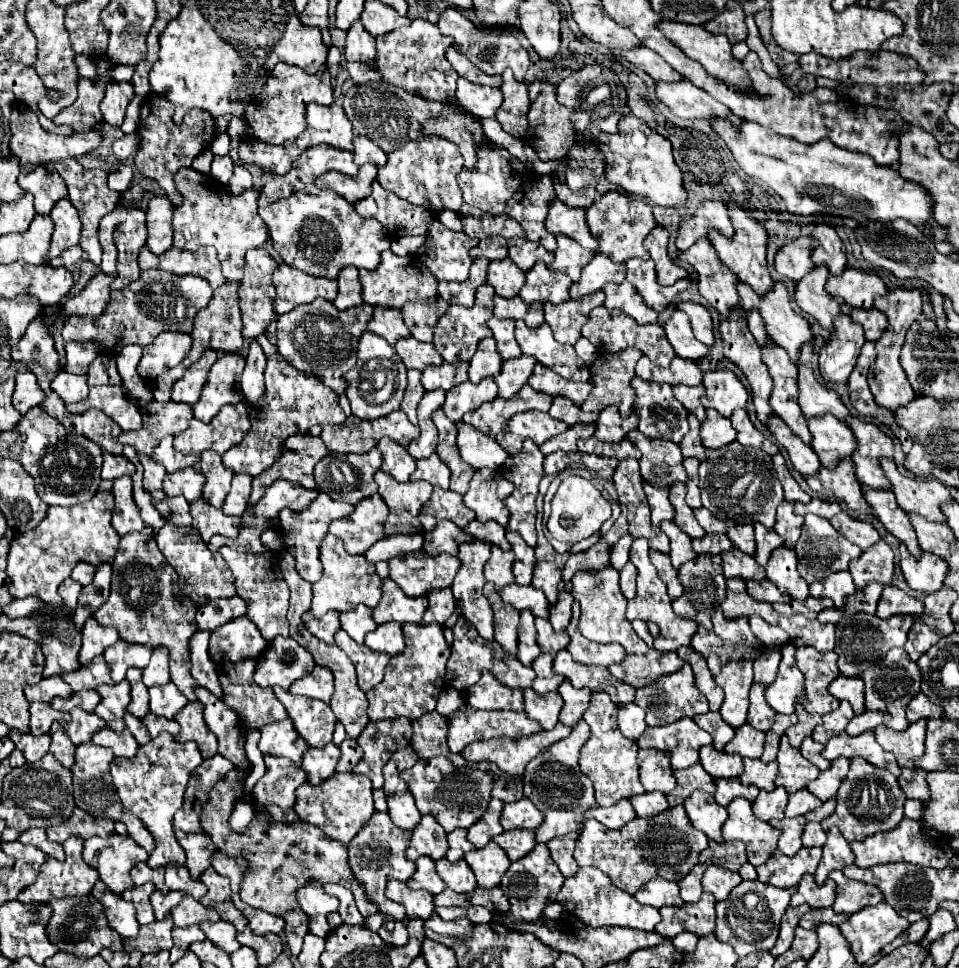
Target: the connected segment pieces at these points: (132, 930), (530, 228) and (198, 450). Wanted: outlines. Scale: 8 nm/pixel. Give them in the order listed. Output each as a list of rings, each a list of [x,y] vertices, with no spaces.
[[[96,882],[94,884],[94,890],[92,890],[92,896],[96,900],[102,902],[104,906],[104,912],[108,914],[108,920],[110,920],[110,926],[124,938],[134,938],[138,934],[138,920],[136,920],[136,912],[134,912],[134,906],[132,902],[126,902],[122,896],[118,894],[112,894],[104,882]]]
[[[538,176],[534,186],[520,186],[508,200],[506,212],[520,222],[526,230],[526,238],[542,244],[546,250],[556,250],[556,238],[544,230],[544,218],[548,214],[548,202],[554,198],[554,186],[550,176]]]
[[[246,404],[224,406],[210,424],[192,420],[188,430],[174,436],[174,448],[184,454],[202,454],[204,450],[214,450],[224,454],[228,448],[236,446],[244,434],[250,430]]]

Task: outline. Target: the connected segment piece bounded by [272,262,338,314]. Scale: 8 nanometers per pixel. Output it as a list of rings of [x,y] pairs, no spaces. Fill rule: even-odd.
[[[286,262],[278,264],[278,270],[272,276],[272,282],[276,286],[276,300],[274,300],[276,314],[286,314],[286,312],[294,310],[296,306],[312,302],[316,298],[334,300],[336,290],[338,290],[336,280],[308,276],[308,274],[288,266]]]

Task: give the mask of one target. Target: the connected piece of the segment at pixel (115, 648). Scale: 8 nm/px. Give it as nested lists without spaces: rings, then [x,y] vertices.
[[[118,640],[116,644],[112,644],[106,652],[104,658],[112,670],[112,680],[120,682],[126,678],[126,670],[132,666],[138,668],[146,668],[152,656],[152,648],[142,646],[142,644],[130,644],[124,640]]]

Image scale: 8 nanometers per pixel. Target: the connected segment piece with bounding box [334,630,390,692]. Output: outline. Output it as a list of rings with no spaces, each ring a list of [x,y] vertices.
[[[338,630],[334,638],[336,638],[336,644],[352,660],[352,664],[356,668],[356,674],[358,674],[358,686],[364,692],[368,692],[370,688],[380,684],[380,680],[384,678],[384,668],[386,668],[390,656],[374,652],[368,646],[356,644],[344,630]]]

